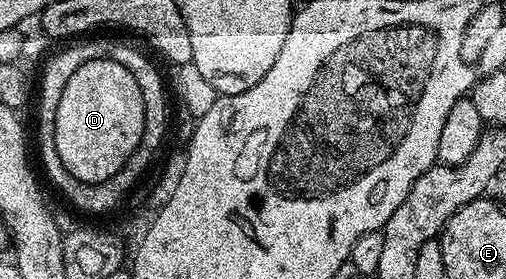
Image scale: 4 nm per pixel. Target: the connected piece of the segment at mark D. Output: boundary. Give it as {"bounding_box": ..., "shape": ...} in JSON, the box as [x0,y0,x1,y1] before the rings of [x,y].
{"bounding_box":[53,59,144,186],"shape":[[[110,59],[81,62],[58,90],[53,139],[62,164],[89,186],[107,183],[139,148],[144,130],[144,104],[137,75],[129,65]]]}

